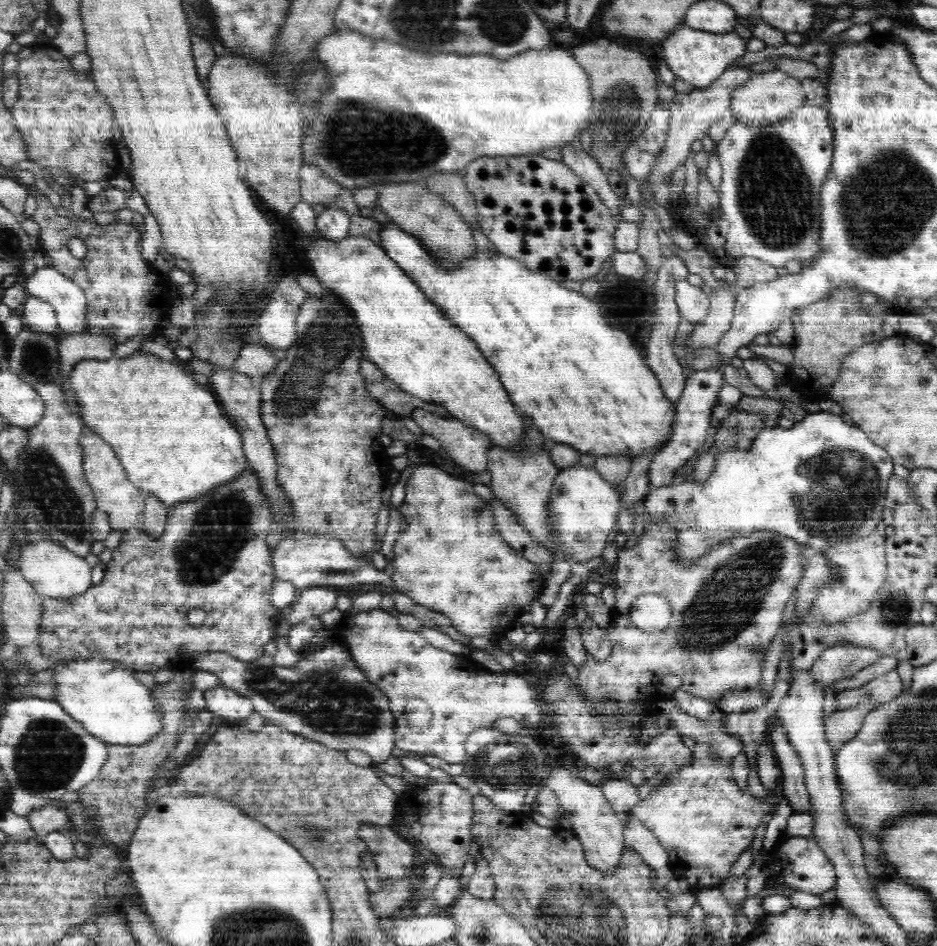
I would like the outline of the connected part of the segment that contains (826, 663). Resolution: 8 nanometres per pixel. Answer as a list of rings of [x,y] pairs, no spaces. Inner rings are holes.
[[[870,647],[828,648],[822,658],[812,666],[814,678],[822,686],[834,684],[832,680],[842,680],[844,676],[854,676],[862,668],[875,664],[882,656]]]

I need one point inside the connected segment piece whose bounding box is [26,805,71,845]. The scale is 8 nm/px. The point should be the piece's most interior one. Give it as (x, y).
(49, 818)

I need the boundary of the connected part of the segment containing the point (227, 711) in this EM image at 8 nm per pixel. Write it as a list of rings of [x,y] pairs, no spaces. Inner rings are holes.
[[[216,686],[204,692],[207,710],[231,721],[243,722],[255,712],[252,701],[227,687]]]

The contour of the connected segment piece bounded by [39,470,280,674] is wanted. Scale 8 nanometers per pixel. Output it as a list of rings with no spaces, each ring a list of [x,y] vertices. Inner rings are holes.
[[[250,470],[244,472],[238,480],[220,486],[218,490],[210,492],[208,496],[196,500],[196,502],[186,502],[186,504],[174,504],[169,509],[166,519],[164,534],[159,539],[152,539],[145,532],[140,532],[140,527],[128,529],[123,532],[124,540],[112,552],[112,558],[106,564],[103,581],[98,585],[92,585],[84,594],[78,594],[67,599],[57,599],[47,597],[43,601],[40,616],[40,648],[42,655],[60,661],[64,658],[100,658],[104,660],[118,661],[126,668],[134,672],[146,672],[155,674],[163,667],[175,666],[178,654],[184,653],[208,653],[209,651],[219,651],[232,655],[240,661],[254,661],[265,654],[264,646],[274,640],[274,626],[279,616],[279,609],[272,605],[270,594],[272,592],[272,582],[275,574],[272,566],[272,553],[268,548],[268,533],[273,531],[273,518],[271,515],[271,503],[268,502],[266,494],[263,494],[262,486],[259,485],[258,474],[254,476]],[[192,608],[202,608],[206,612],[205,619],[200,625],[192,625],[188,621],[188,612]]]

